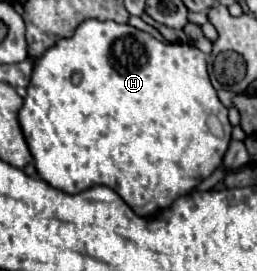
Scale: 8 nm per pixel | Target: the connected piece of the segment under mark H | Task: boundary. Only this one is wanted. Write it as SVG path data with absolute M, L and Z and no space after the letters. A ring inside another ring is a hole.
M87 20L81 22L75 30L75 34L71 38L59 38L59 42L55 42L55 46L51 46L51 50L47 50L47 54L41 54L39 58L35 58L33 62L33 72L31 72L31 82L27 86L27 96L25 96L25 104L19 112L19 124L23 128L25 140L29 144L29 150L35 158L35 168L39 172L39 176L49 182L53 188L63 190L65 194L79 194L91 186L103 184L113 188L137 214L141 216L149 216L153 214L157 208L167 208L171 206L171 202L187 192L191 192L201 180L209 178L223 162L223 156L227 152L227 146L231 142L231 124L227 120L227 108L219 102L217 92L209 80L209 72L207 72L207 60L205 54L193 46L193 44L165 44L157 38L153 38L151 34L137 30L129 24L117 24L111 20ZM73 72L81 72L83 80L79 84L71 82L71 74ZM209 114L217 116L217 120L221 122L223 128L223 136L215 136L209 126L207 126L207 118Z

